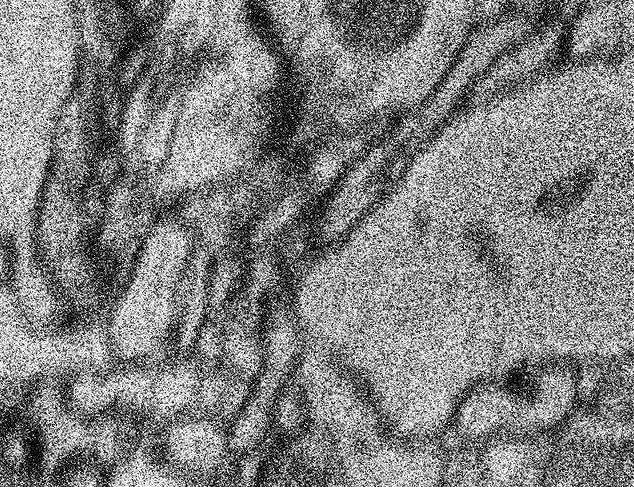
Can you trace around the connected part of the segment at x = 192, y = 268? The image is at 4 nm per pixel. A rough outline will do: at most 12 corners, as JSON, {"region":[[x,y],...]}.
{"region":[[154,224],[109,313],[125,363],[185,355],[207,321],[206,250]]}

